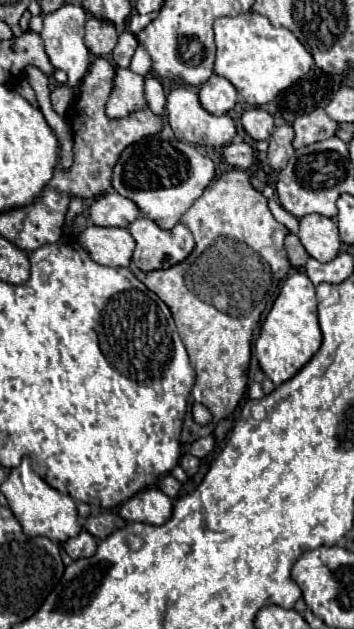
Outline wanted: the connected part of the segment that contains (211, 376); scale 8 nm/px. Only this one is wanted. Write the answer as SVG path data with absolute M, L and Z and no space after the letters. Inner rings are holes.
M228 170L218 180L214 180L204 194L192 204L188 212L184 212L182 220L184 226L190 228L190 232L196 238L196 246L192 254L170 268L150 270L144 276L144 284L170 308L172 318L176 322L178 334L188 350L190 362L196 370L196 384L190 394L190 406L184 420L182 430L182 444L192 444L196 438L212 434L214 422L226 418L234 412L238 406L242 394L246 392L248 384L248 362L250 362L250 342L252 332L260 322L262 312L266 310L268 302L276 298L280 292L282 280L288 276L292 264L288 260L288 254L284 250L284 236L286 226L278 224L274 216L268 210L266 198L262 192L254 190L250 184L250 176L244 170ZM200 402L204 404L212 414L212 424L200 426L192 418L192 404Z

